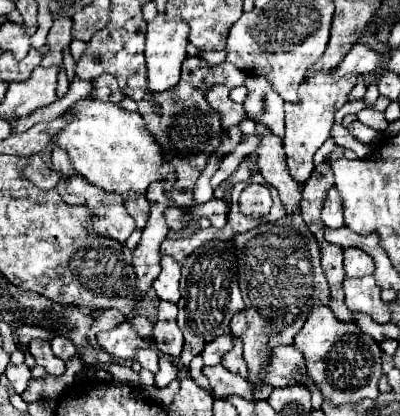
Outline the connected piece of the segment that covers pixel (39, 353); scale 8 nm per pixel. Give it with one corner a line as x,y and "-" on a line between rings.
42,339
30,341
28,349
30,349
30,353
34,355
36,363
42,365
50,375
62,375
62,373
64,373
64,361
58,359
58,357
52,353
48,341
42,341

